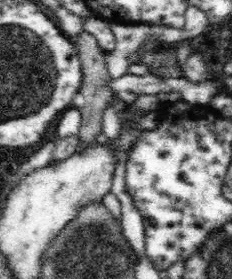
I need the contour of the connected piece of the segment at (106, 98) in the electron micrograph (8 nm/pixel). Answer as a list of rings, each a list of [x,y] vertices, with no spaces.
[[[81,31],[77,36],[69,36],[72,43],[75,44],[75,48],[79,54],[79,58],[82,64],[83,84],[80,88],[81,96],[84,98],[84,105],[79,111],[82,114],[82,123],[80,126],[79,137],[81,137],[81,147],[86,147],[91,143],[96,143],[95,136],[102,130],[102,120],[105,110],[110,106],[110,103],[114,100],[116,92],[113,91],[113,87],[109,85],[109,80],[112,76],[109,74],[107,68],[107,55],[103,49],[100,48],[97,38],[89,32]]]

